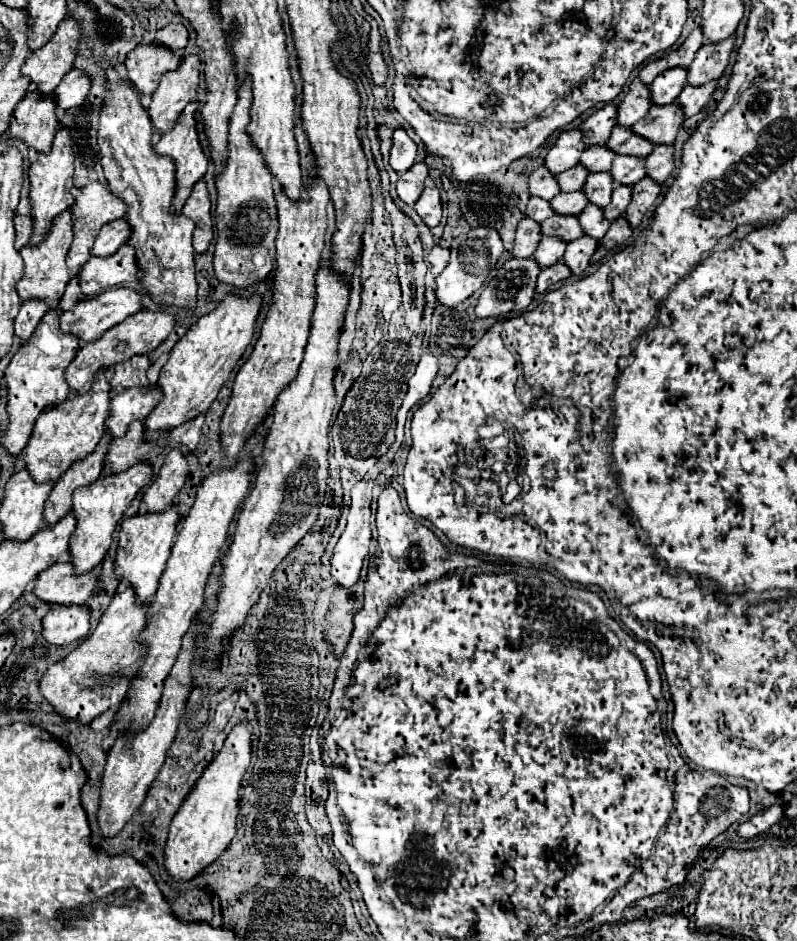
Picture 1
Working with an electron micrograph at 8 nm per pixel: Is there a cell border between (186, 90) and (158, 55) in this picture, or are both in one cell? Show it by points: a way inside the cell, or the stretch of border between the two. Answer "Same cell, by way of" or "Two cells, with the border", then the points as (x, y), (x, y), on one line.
Two cells, with the border (152, 95), (158, 89), (158, 84), (160, 83), (161, 77), (166, 72), (178, 69), (178, 66), (181, 64), (181, 57)

